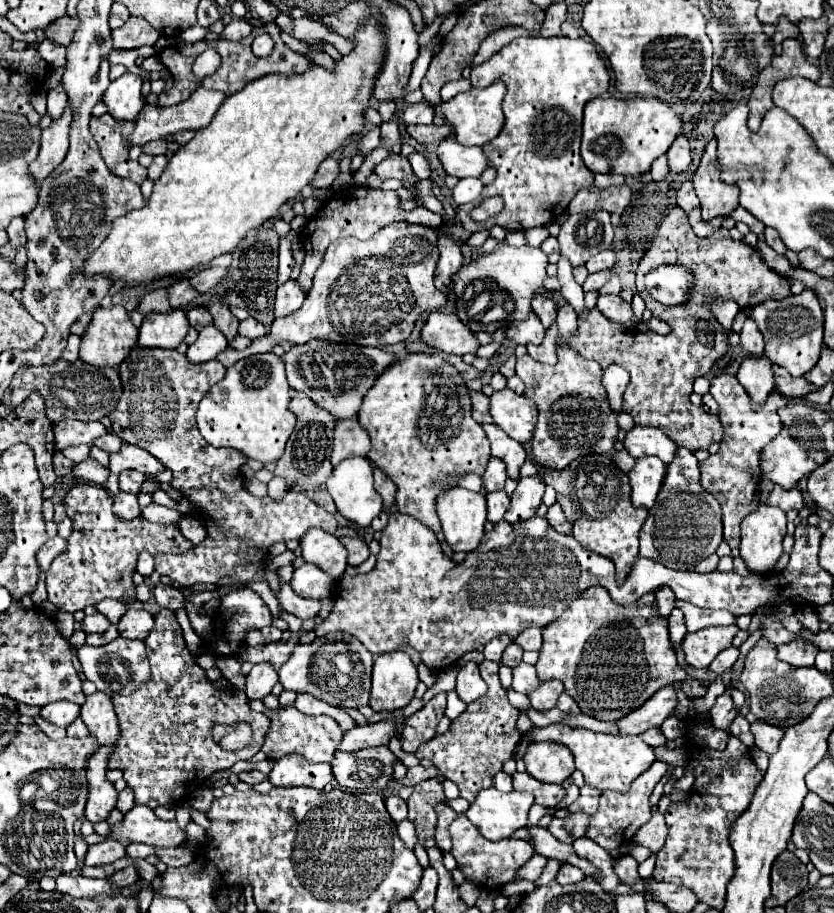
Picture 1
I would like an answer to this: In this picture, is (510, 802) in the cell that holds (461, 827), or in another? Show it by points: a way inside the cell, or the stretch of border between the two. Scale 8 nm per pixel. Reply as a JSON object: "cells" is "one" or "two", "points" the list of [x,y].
{"cells":"two","points":[[465,814],[465,817],[489,841],[502,841],[513,836]]}

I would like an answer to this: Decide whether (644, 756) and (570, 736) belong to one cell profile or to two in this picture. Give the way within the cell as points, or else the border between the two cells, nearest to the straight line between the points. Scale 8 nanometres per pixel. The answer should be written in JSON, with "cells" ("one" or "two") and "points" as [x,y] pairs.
{"cells":"one","points":[[607,756]]}

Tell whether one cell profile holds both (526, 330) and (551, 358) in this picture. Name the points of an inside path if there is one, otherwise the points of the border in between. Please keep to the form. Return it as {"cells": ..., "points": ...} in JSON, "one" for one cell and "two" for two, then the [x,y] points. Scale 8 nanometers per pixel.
{"cells":"two","points":[[527,346],[529,343],[532,343],[533,345],[540,345],[543,342],[545,335],[547,334],[548,328]]}

